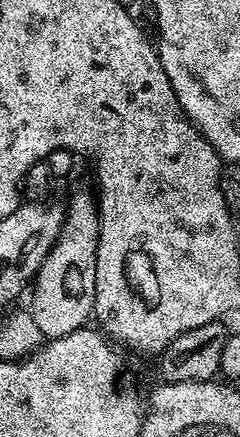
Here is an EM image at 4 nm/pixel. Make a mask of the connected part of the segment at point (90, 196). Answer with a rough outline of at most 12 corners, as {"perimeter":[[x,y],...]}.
{"perimeter":[[77,190],[31,286],[40,335],[84,327],[96,300],[99,210]]}

